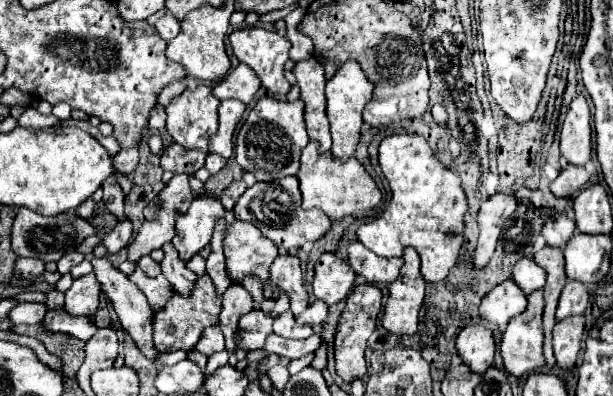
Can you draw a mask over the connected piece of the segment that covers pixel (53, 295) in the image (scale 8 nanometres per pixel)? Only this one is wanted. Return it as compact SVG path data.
M53 290L50 291L46 294L46 301L45 305L52 310L52 308L59 308L61 309L62 306L65 304L65 296L64 293L58 291L58 290Z

